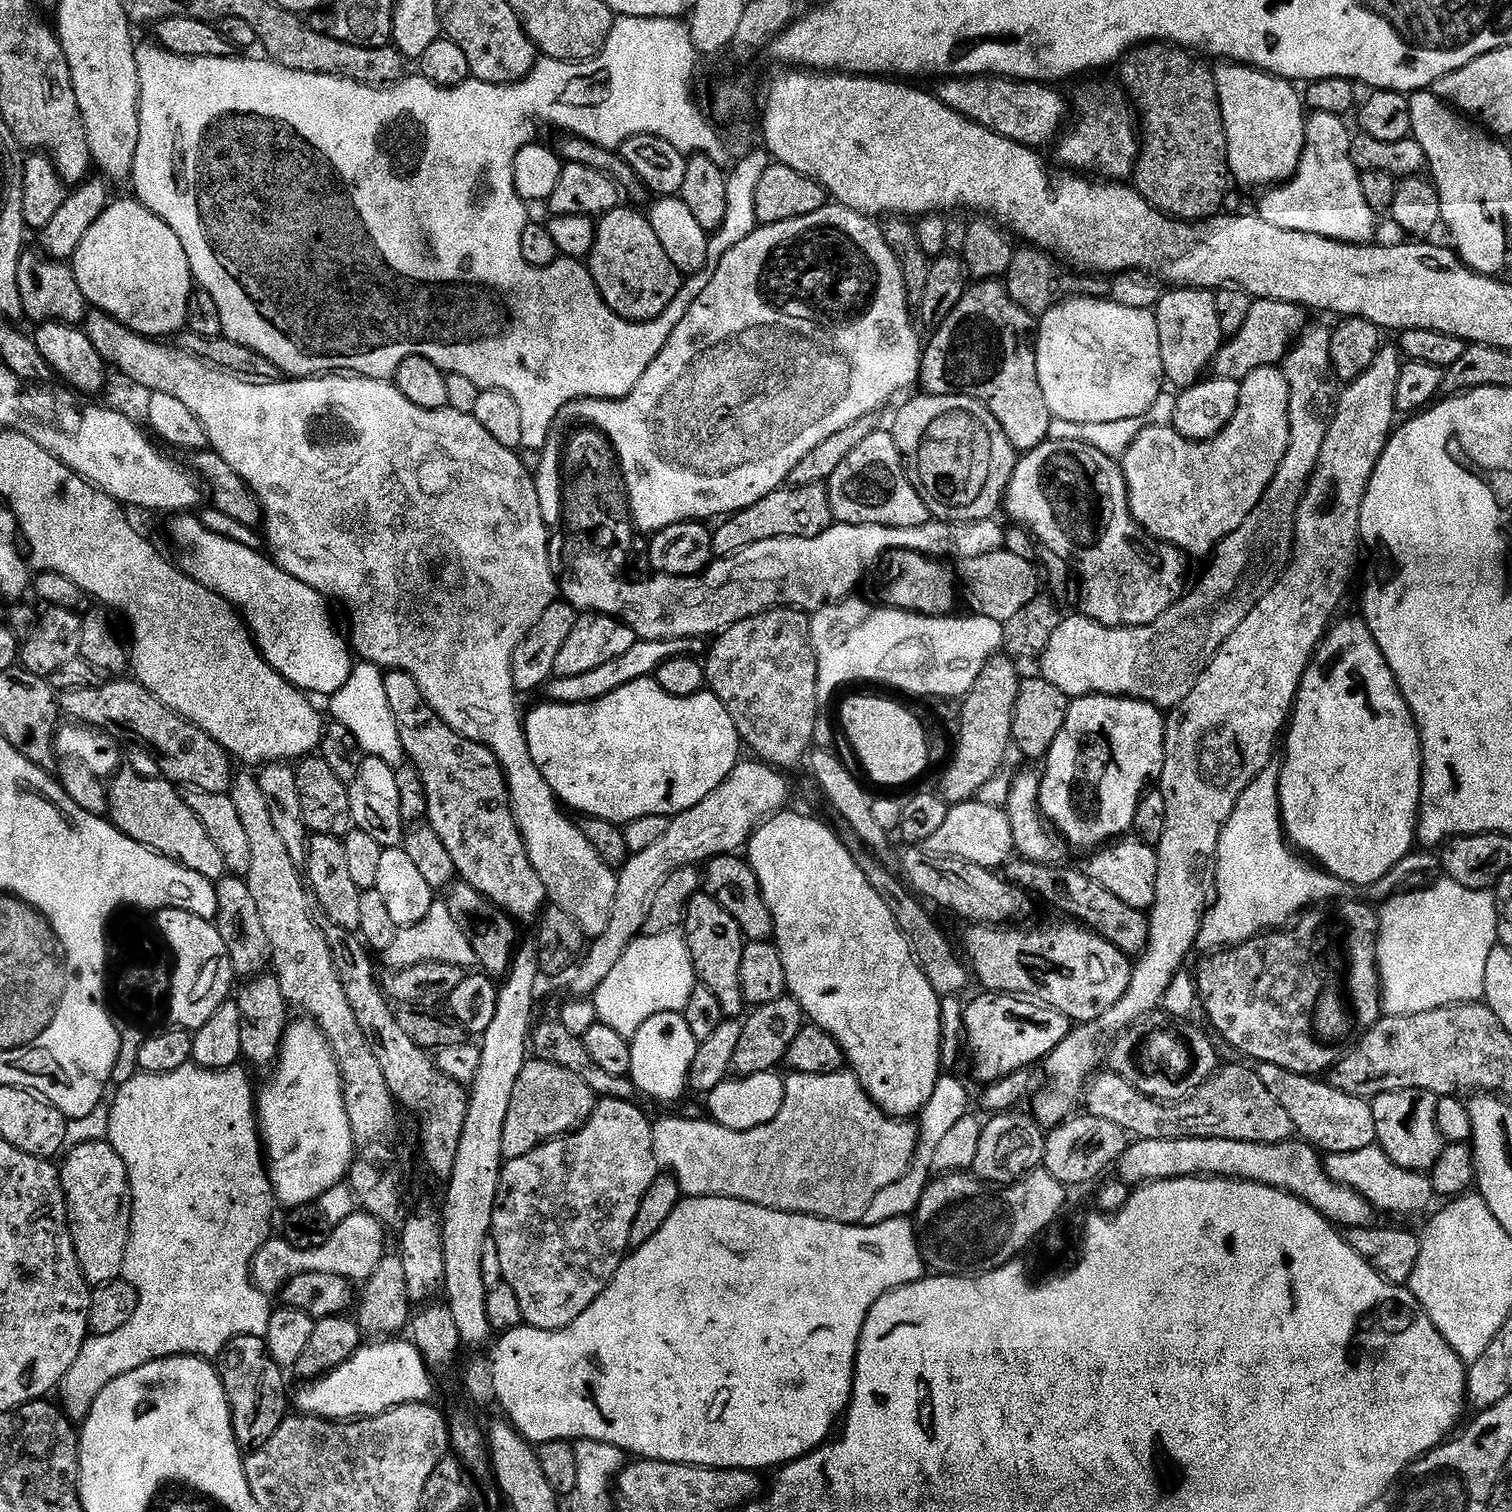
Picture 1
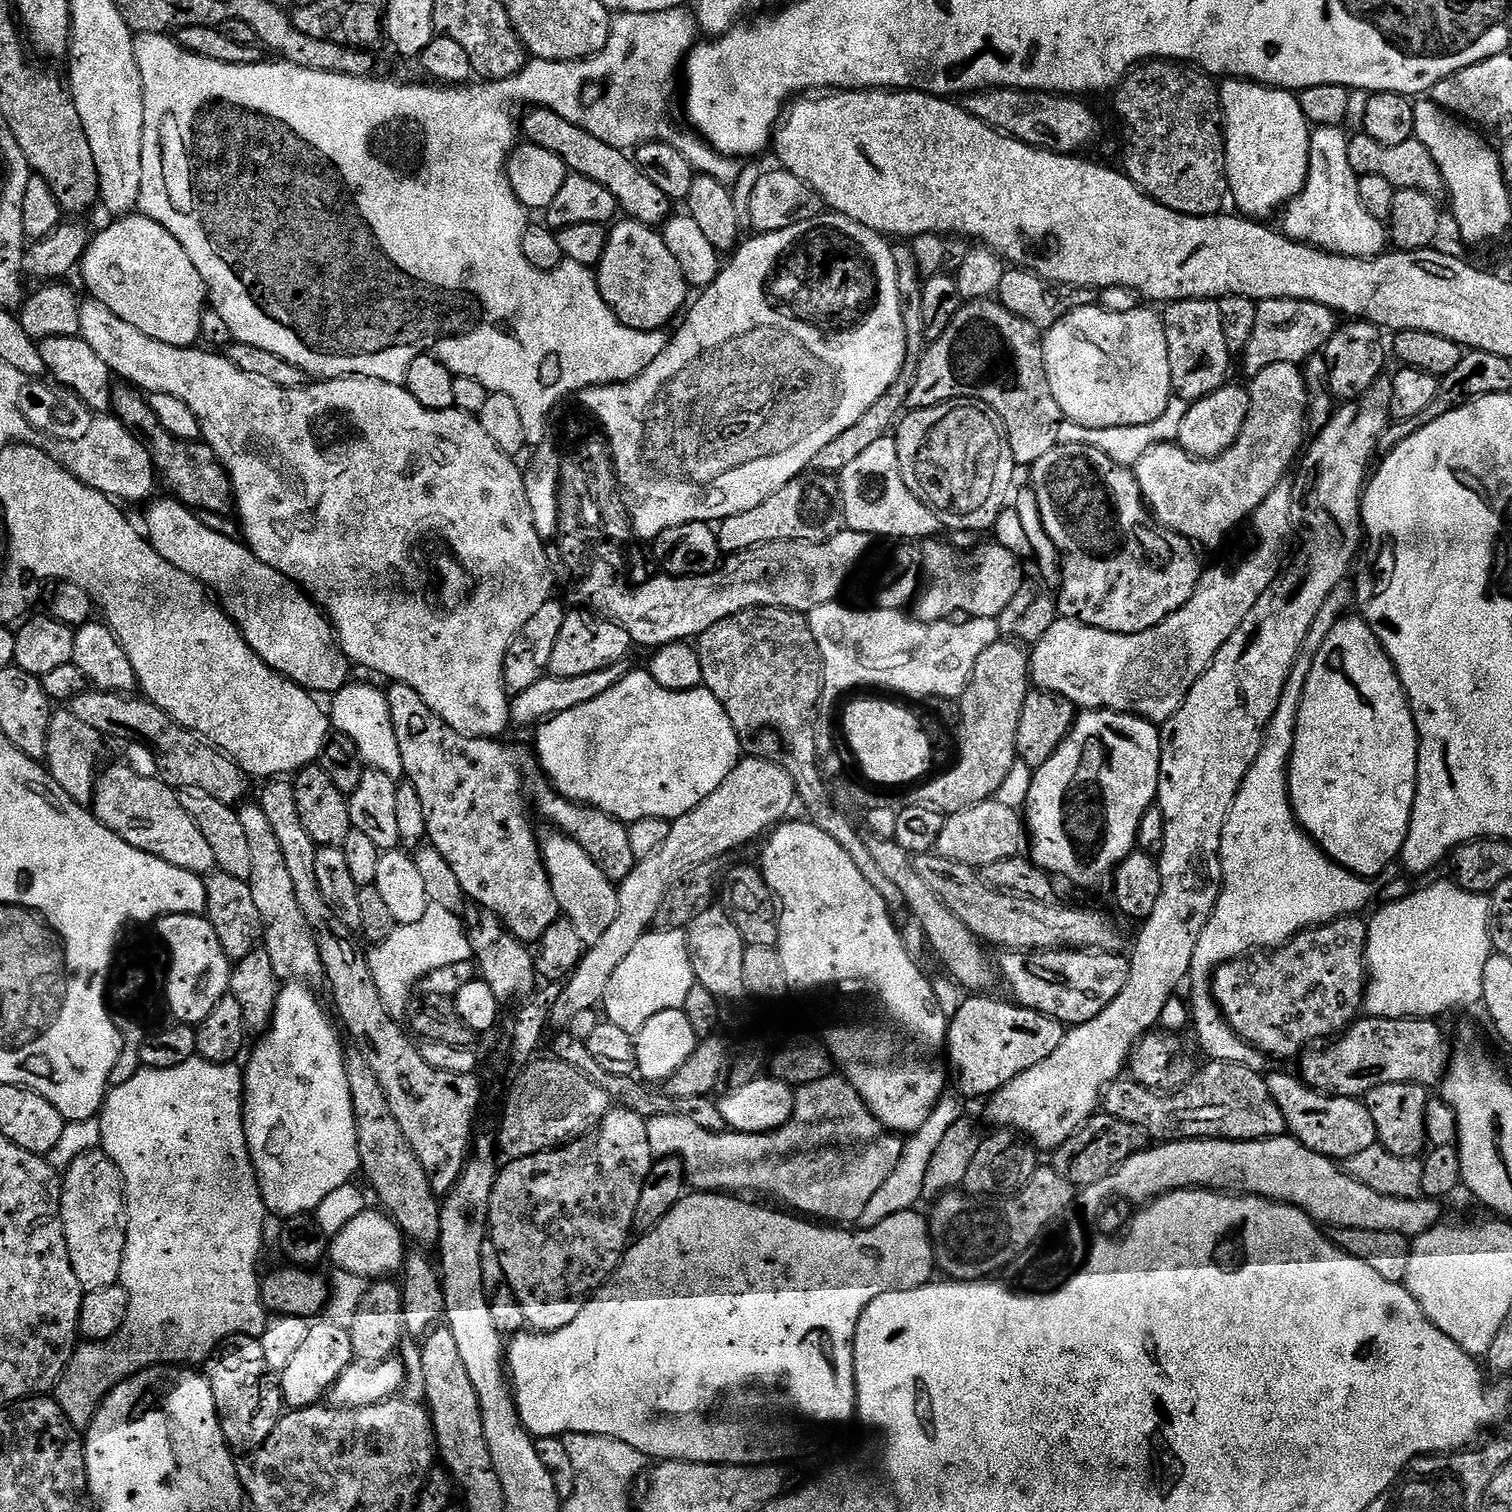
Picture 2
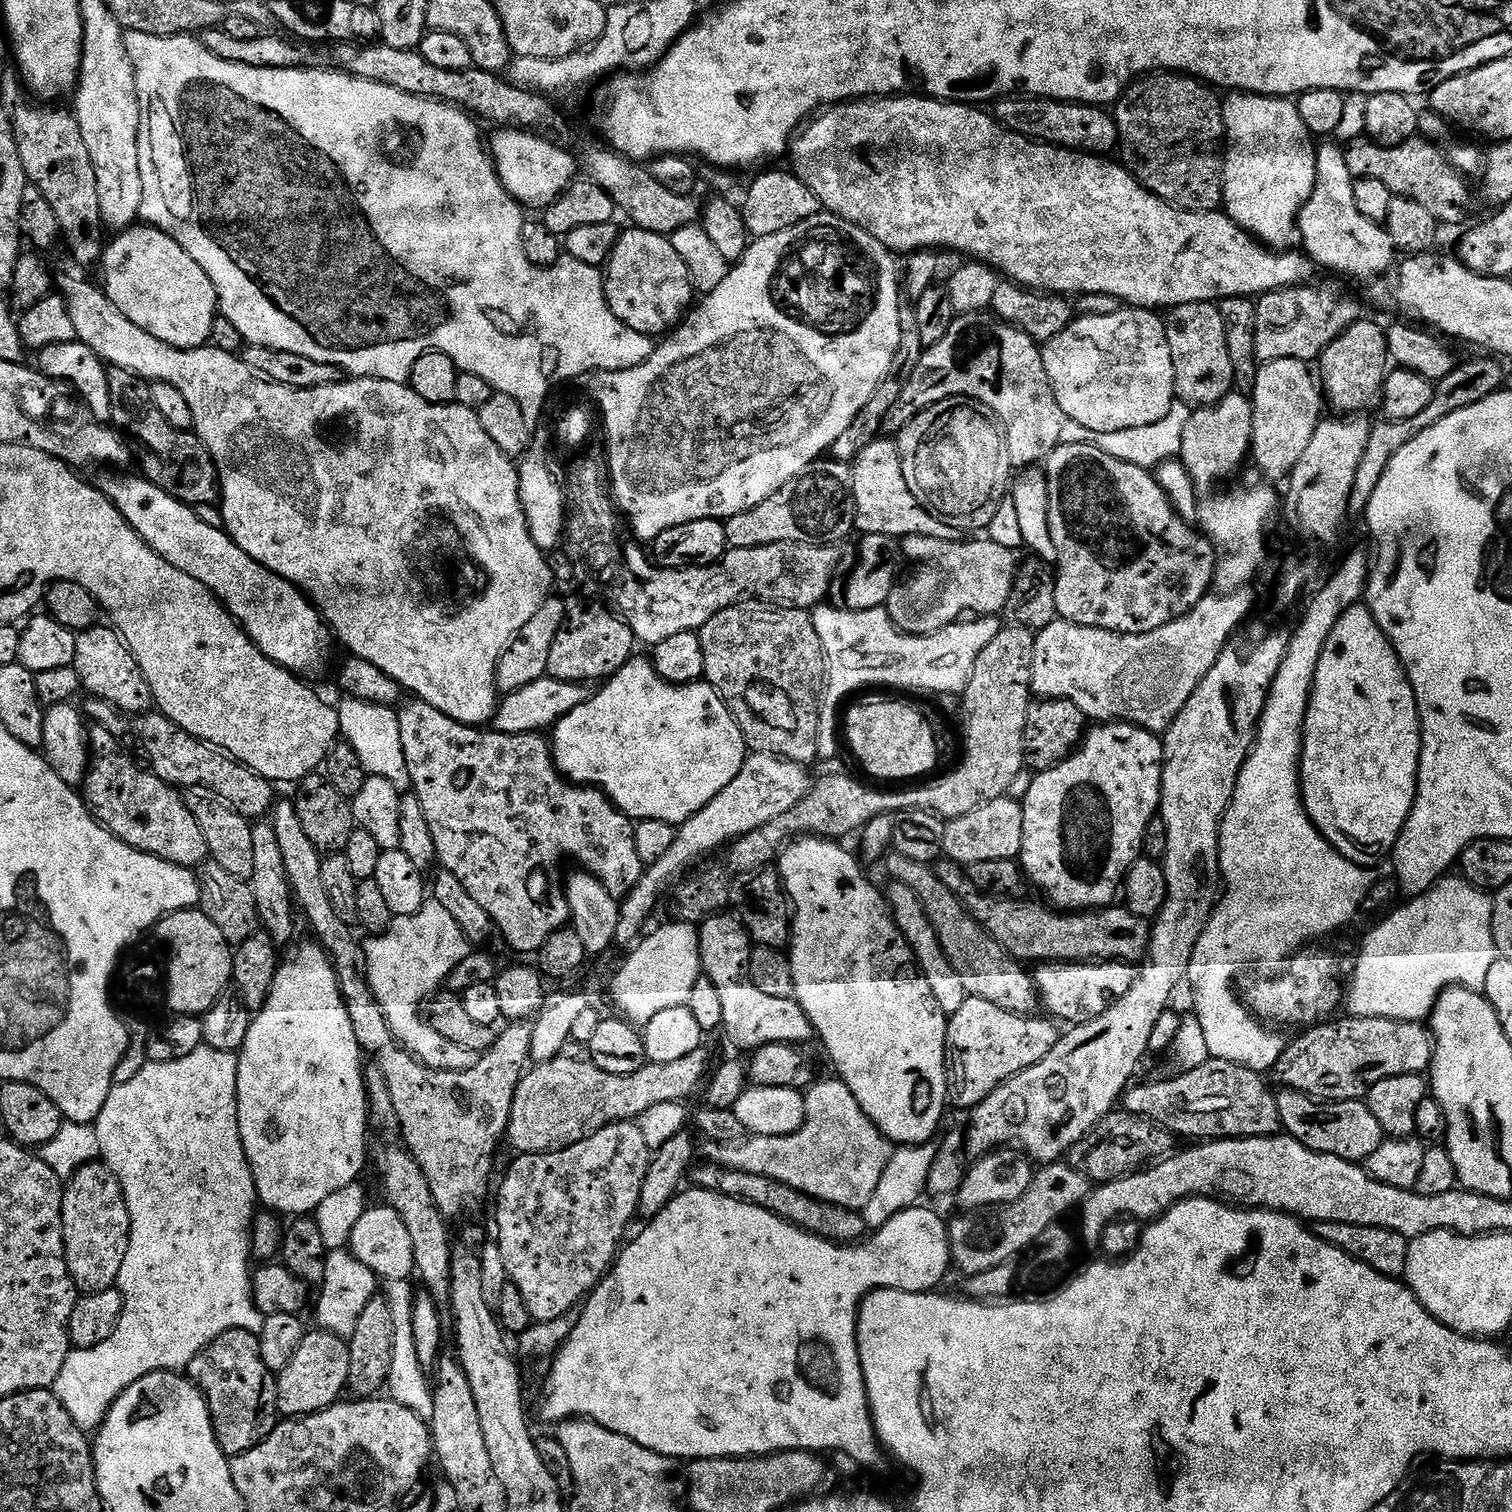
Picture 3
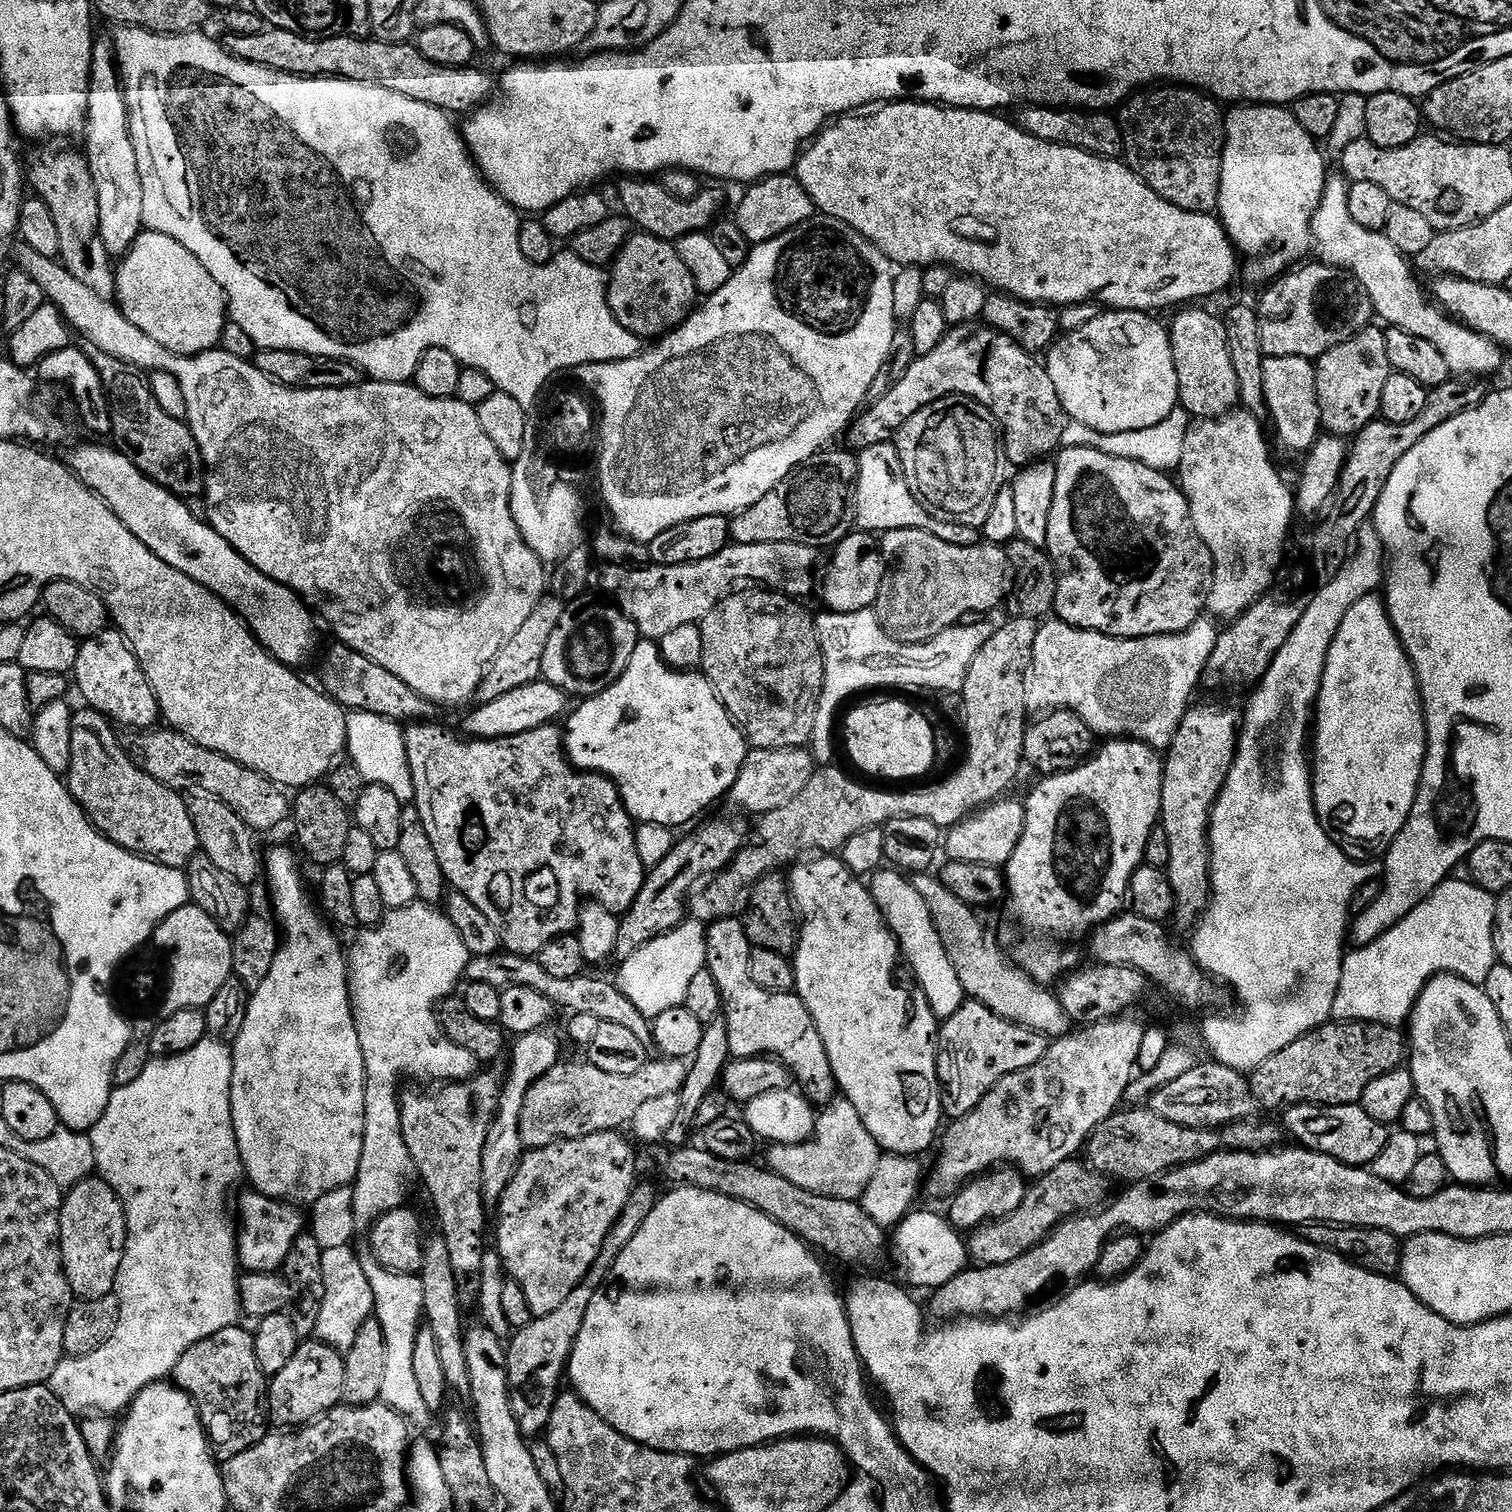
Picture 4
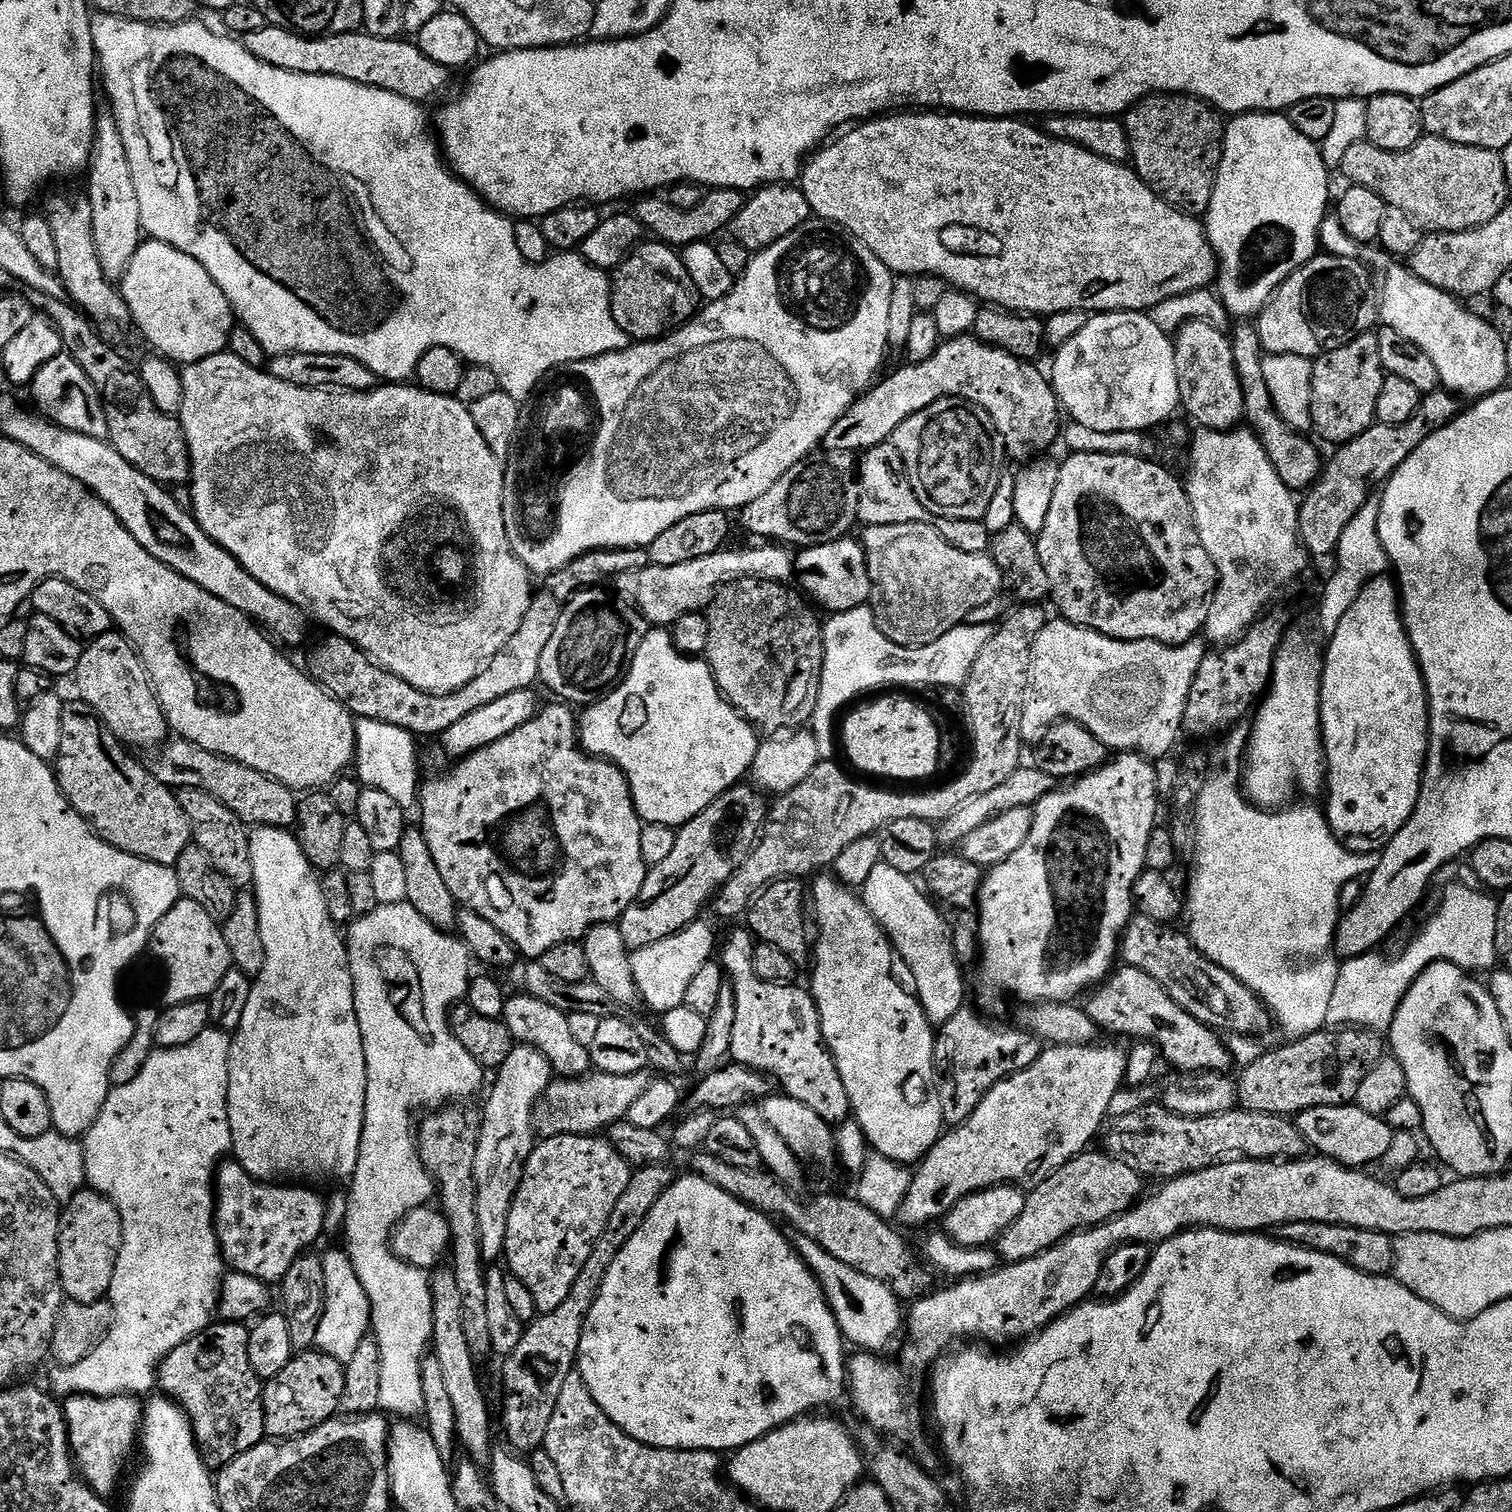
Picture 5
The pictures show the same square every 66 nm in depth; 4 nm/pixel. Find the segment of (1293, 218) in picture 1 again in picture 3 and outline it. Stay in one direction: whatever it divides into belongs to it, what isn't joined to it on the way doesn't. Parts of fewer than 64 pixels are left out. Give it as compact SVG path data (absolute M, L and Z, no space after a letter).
M1324 142L1317 147L1316 185L1300 211L1298 240L1304 243L1303 251L1313 265L1321 264L1344 276L1372 280L1375 276L1383 277L1393 267L1392 255L1397 249L1388 229L1370 222L1370 218L1362 218L1354 206L1354 177L1346 170L1344 148L1339 143Z

